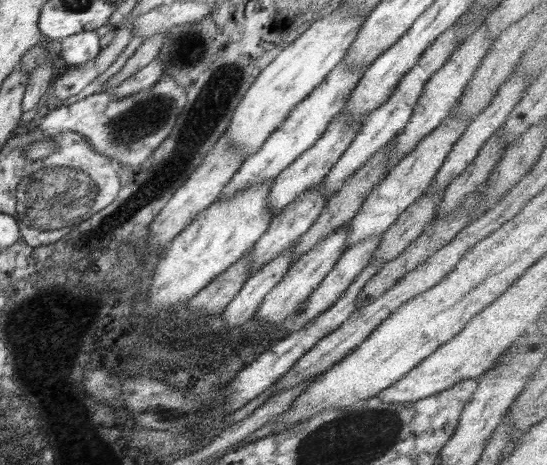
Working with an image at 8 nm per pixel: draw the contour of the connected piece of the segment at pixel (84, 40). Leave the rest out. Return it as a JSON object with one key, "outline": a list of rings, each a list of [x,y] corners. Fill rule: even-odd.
{"outline":[[[93,31],[78,33],[71,37],[64,38],[59,43],[56,43],[56,48],[60,49],[61,57],[68,65],[84,66],[95,59],[97,54],[101,51],[101,42],[98,33]]]}

